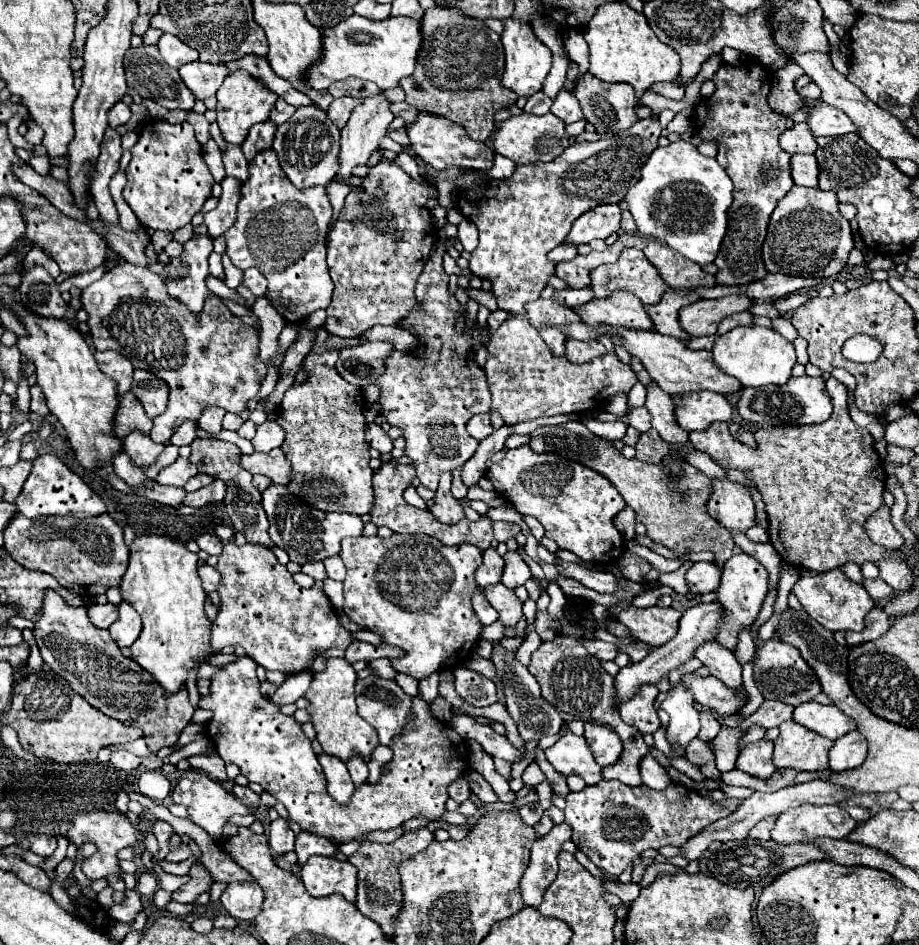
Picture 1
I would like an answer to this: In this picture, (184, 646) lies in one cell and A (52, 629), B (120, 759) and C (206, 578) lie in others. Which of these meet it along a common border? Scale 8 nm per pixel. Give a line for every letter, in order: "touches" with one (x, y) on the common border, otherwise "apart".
A: touches (155, 678)
B: apart
C: touches (200, 581)

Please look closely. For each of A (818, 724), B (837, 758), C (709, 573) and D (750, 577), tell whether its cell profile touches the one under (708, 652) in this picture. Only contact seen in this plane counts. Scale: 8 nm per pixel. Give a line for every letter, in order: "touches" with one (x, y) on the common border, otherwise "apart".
A: apart
B: apart
C: apart
D: touches (723, 646)

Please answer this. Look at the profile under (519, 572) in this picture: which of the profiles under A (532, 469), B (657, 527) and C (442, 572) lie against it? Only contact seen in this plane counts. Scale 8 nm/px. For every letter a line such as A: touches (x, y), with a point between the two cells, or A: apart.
A: apart
B: apart
C: apart

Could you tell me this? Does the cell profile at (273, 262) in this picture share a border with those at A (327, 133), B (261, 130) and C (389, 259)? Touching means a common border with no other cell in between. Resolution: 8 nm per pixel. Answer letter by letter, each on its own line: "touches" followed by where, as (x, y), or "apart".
A: touches (288, 178)
B: touches (259, 152)
C: touches (328, 270)

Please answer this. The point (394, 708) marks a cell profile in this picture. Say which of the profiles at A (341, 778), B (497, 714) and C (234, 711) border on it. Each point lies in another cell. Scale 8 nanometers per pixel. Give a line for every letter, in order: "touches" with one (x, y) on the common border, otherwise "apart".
A: apart
B: apart
C: touches (404, 723)

